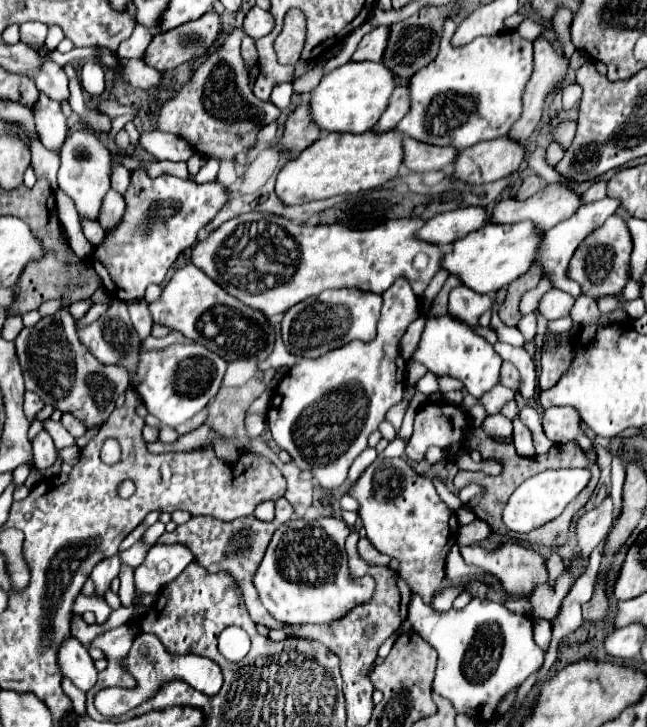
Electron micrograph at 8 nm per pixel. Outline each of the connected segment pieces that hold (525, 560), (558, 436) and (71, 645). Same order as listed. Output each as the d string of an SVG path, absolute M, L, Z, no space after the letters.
M505 544L495 550L483 550L481 546L461 546L461 556L468 565L481 567L500 579L502 588L512 596L529 596L535 586L543 584L543 558L537 554L535 546Z
M565 406L565 408L549 408L543 414L543 432L545 436L555 444L565 444L571 440L577 440L583 448L583 452L595 452L595 444L581 432L579 428L581 420L577 416L577 410Z
M69 636L61 650L59 650L59 664L61 664L61 670L67 678L73 680L73 684L83 690L83 692L89 692L95 682L97 682L97 670L93 666L93 660L87 652L87 648L73 636Z

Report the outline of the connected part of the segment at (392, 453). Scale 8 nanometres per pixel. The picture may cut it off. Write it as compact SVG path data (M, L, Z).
M393 440L381 454L379 454L379 460L385 460L385 458L399 458L405 450L405 442L403 440Z

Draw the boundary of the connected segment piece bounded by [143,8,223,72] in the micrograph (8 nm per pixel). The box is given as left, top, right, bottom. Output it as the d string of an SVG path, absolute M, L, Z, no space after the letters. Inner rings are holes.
M217 8L209 10L209 14L203 14L199 20L193 20L193 22L185 22L165 34L155 34L149 48L145 50L145 64L147 66L153 66L161 72L169 72L169 70L175 70L177 66L185 64L185 62L191 62L195 58L201 58L209 46L213 46L213 42L219 38L221 34L221 28L223 28L223 22L221 22L221 16L217 12Z

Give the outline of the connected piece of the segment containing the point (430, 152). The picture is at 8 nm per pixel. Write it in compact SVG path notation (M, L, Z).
M403 138L403 166L413 172L431 172L431 170L443 170L447 168L453 158L457 156L455 148L441 148L417 142L413 138Z

